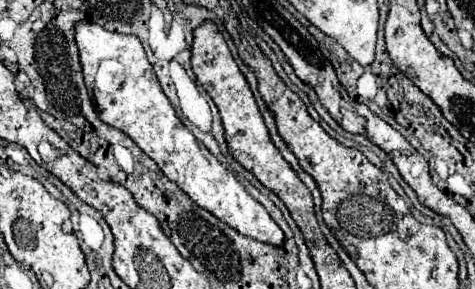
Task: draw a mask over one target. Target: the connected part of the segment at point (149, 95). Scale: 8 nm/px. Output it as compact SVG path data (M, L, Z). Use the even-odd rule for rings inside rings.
M76 22L76 46L80 52L86 88L104 124L128 134L158 164L164 176L176 182L200 208L212 212L216 218L248 238L282 246L284 232L270 218L266 208L256 202L234 174L230 174L180 122L160 88L140 40L134 34L108 32L98 24Z

